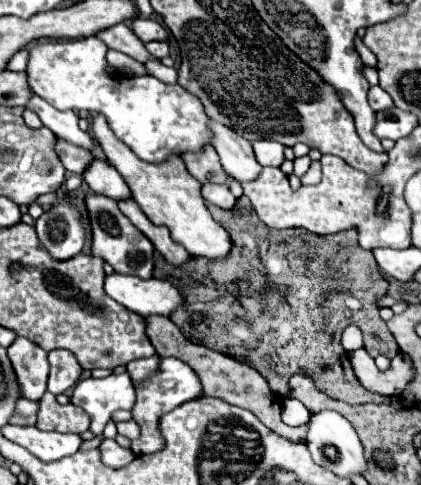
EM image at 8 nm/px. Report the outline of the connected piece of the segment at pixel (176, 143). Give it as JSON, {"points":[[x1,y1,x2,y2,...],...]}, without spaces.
{"points":[[90,36,81,39,40,39,29,53,29,87,57,109,91,111,107,117,113,133,143,161,163,163,171,155,201,153,209,145,209,121,201,99,193,97,181,85,167,85,159,79,109,75,108,47]]}

